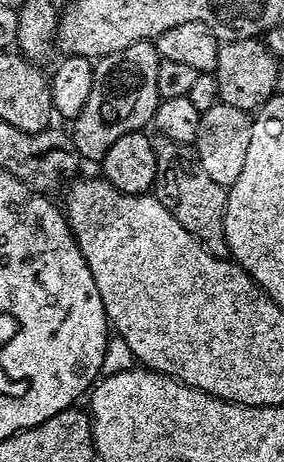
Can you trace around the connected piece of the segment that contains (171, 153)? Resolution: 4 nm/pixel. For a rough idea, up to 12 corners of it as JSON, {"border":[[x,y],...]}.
{"border":[[156,137],[153,193],[209,252],[228,257],[228,187],[194,145]]}

